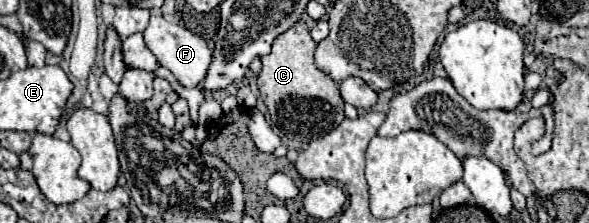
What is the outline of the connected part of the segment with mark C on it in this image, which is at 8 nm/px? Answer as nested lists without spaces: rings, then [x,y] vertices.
[[[299,20],[275,38],[271,54],[261,58],[261,72],[257,76],[261,100],[265,102],[273,124],[283,130],[287,138],[299,144],[309,144],[313,138],[325,136],[345,118],[339,84],[313,64],[315,46],[317,44],[311,40],[307,24]]]

